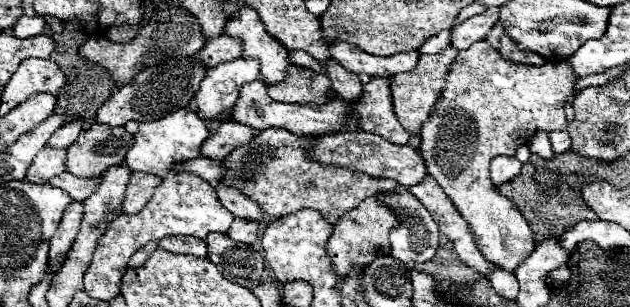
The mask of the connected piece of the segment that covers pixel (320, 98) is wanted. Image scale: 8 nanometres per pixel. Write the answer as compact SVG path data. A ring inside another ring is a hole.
M290 66L288 80L278 86L268 86L268 96L276 102L298 102L298 104L324 104L328 102L328 92L332 90L330 78L316 74L308 68Z

